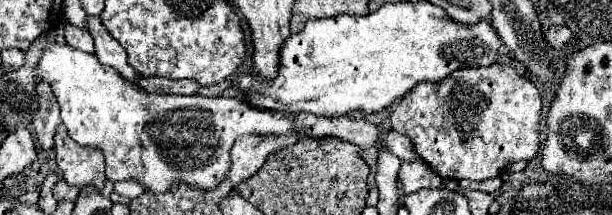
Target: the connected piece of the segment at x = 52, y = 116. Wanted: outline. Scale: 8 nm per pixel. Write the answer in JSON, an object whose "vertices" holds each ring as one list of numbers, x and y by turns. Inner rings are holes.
{"vertices":[[38,83,38,113,34,115,32,127,40,147,50,149,54,145,54,131,60,127,60,111,54,99,54,91,50,91,48,83]]}

